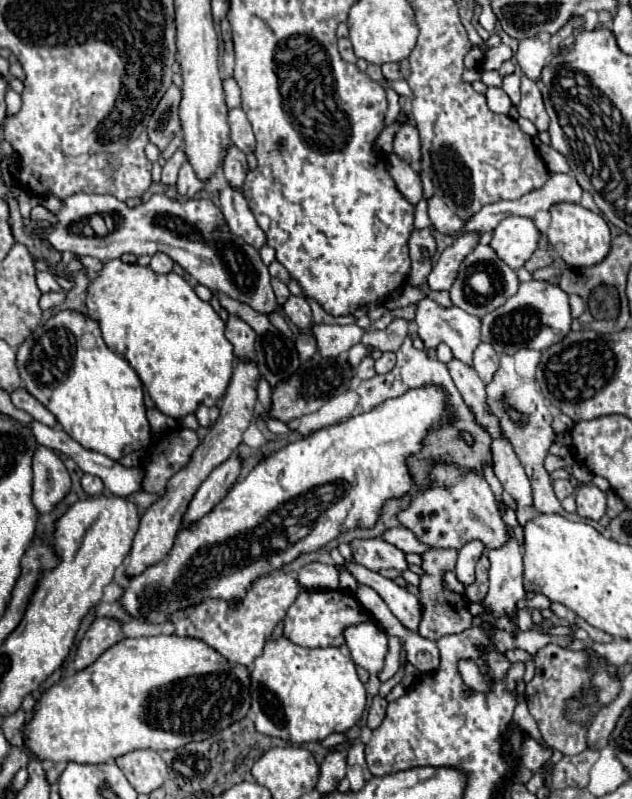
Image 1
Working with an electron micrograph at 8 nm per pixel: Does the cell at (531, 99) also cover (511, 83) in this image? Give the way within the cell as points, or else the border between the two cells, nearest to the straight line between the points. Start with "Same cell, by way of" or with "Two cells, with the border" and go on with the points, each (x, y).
Two cells, with the border (517, 106), (520, 104), (521, 101), (521, 75)

